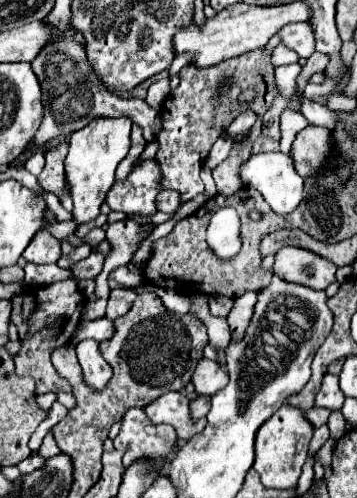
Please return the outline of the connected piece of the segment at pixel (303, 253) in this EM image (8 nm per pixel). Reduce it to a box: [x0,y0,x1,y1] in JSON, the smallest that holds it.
[274,247,336,289]

